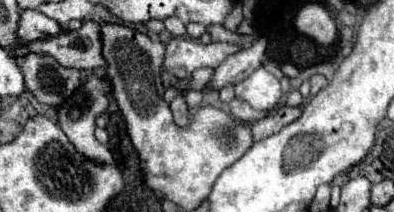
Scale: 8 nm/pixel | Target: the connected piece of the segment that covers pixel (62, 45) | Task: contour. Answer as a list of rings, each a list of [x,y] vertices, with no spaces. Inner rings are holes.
[[[84,21],[76,31],[66,31],[56,37],[46,37],[44,41],[20,43],[16,55],[22,57],[26,51],[52,55],[64,67],[76,67],[82,71],[92,71],[106,65],[102,57],[102,25],[96,21]]]

